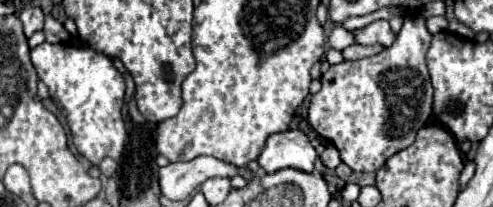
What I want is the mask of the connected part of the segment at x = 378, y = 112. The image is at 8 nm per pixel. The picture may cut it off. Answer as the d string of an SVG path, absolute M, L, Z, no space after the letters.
M422 16L404 18L404 26L390 48L384 48L370 58L354 62L344 60L342 64L330 66L322 76L322 90L312 96L308 122L322 138L328 138L338 148L342 162L354 172L376 172L390 156L408 148L416 138L416 132L428 124L432 116L432 84L426 68L430 38Z

